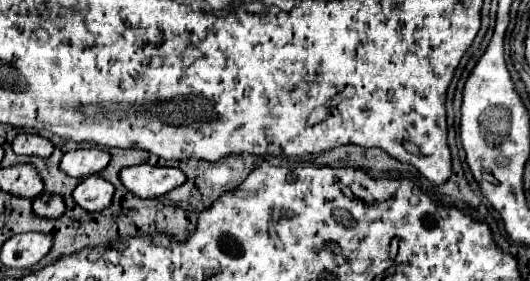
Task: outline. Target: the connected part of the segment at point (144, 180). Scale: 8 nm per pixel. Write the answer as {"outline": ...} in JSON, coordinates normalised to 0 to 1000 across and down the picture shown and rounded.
{"outline":[[[281,584],[232,598],[225,619],[232,662],[262,705],[296,705],[349,648],[349,619],[338,598],[300,598]]]}

